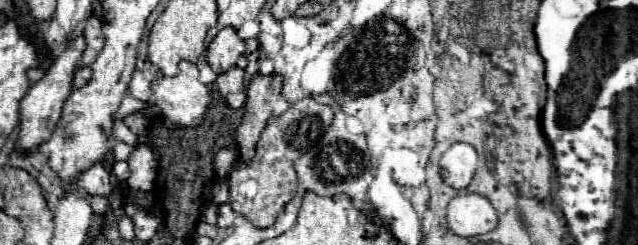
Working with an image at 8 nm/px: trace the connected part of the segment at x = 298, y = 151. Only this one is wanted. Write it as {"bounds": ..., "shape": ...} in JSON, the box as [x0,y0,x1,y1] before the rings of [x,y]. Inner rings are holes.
{"bounds":[229,98,333,228],"shape":[[[303,98],[279,118],[273,118],[257,142],[257,152],[253,160],[239,160],[237,168],[233,168],[233,172],[229,174],[233,212],[247,218],[255,228],[273,226],[281,208],[297,192],[297,174],[293,170],[295,160],[321,140],[321,136],[331,126],[331,120],[333,110],[325,104],[315,102],[313,98]]]}

